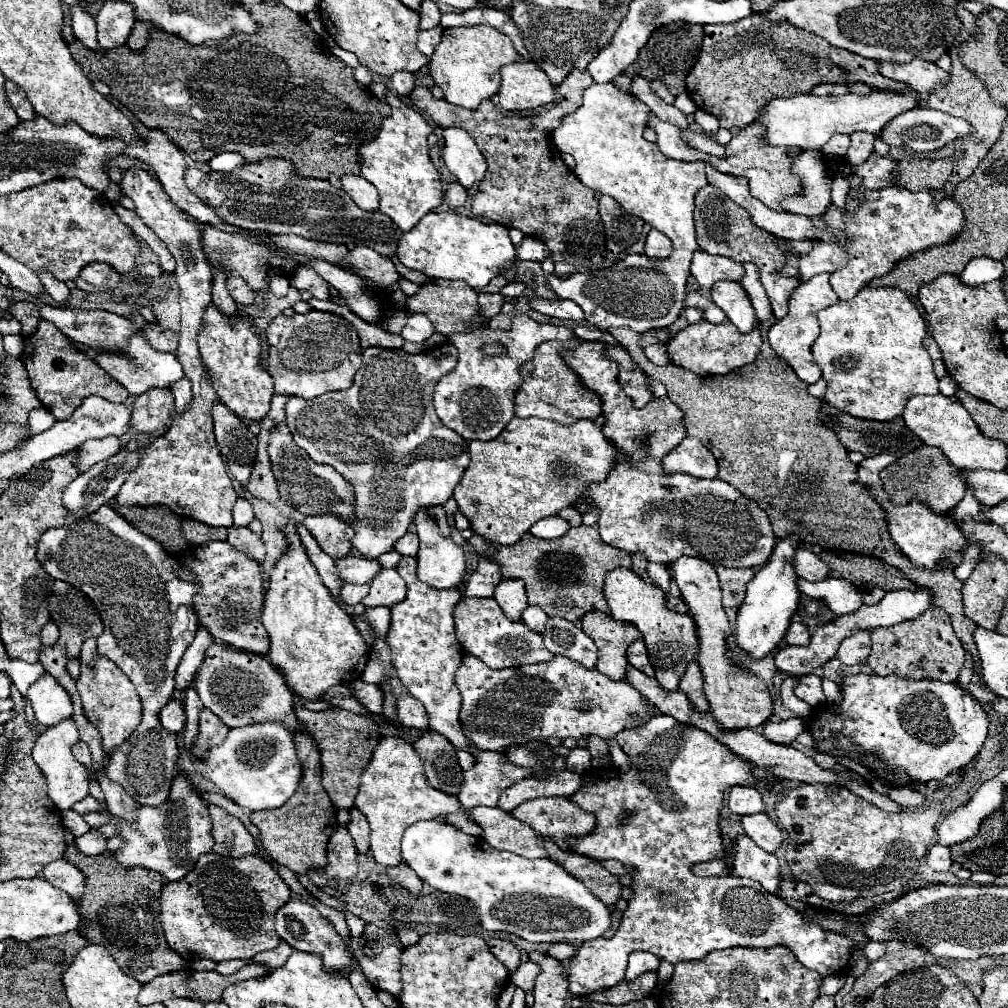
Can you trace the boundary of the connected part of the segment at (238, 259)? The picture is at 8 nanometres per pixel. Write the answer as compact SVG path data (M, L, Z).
M196 222L200 228L202 228L202 244L204 244L204 252L208 254L210 258L210 264L214 268L224 268L228 272L238 272L248 284L250 288L254 288L256 292L260 290L266 290L268 284L270 284L270 278L276 276L276 274L290 274L298 264L304 264L304 266L310 266L306 262L304 256L314 256L314 258L324 258L326 262L330 264L336 264L340 262L346 254L348 254L348 248L344 244L326 244L326 242L316 242L316 240L306 240L306 238L300 238L296 234L286 234L286 236L276 236L276 234L266 234L272 238L272 242L284 252L284 254L274 254L268 246L256 242L254 238L244 238L244 236L238 236L238 234L228 234L228 232L222 232L214 226L206 226L206 224L200 224Z

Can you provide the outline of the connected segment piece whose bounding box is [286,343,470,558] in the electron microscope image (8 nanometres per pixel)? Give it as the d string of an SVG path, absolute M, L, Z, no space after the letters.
M450 343L426 349L422 354L408 354L404 350L364 350L362 366L348 390L326 392L322 396L316 396L314 400L294 396L286 402L286 424L294 436L294 442L302 446L302 450L310 458L314 458L314 462L330 464L352 484L358 520L366 518L372 520L376 528L386 528L372 532L354 532L352 546L366 558L378 558L380 554L394 550L394 542L408 532L420 506L430 508L444 504L452 496L470 462L468 442L438 420L432 404L434 386L442 376L454 370L454 366L456 348Z

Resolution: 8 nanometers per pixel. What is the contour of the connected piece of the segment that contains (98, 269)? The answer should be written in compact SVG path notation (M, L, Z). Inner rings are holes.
M92 262L82 268L82 272L74 282L76 288L94 294L94 292L106 292L110 288L116 288L122 280L124 280L122 274L118 274L112 266L102 262Z

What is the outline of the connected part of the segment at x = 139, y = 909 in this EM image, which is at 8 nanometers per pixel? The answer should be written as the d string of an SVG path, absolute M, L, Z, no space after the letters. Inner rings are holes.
M76 844L66 848L64 858L84 874L84 894L76 902L80 914L78 932L90 944L102 944L122 972L140 984L146 984L160 974L188 968L188 962L174 952L164 938L160 924L160 890L166 880L160 874L150 872L148 868L122 868L112 854L86 856L78 852ZM84 920L88 920L88 924L84 924Z

